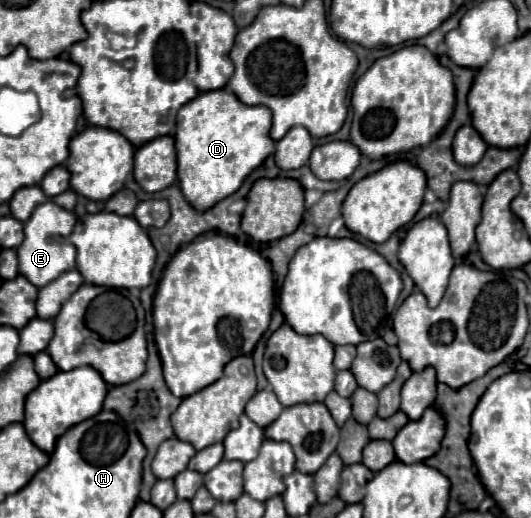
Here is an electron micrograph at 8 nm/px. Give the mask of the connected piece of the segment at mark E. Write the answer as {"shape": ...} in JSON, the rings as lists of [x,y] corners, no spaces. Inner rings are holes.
{"shape":[[[47,201],[39,205],[29,221],[25,223],[25,241],[17,247],[19,255],[19,273],[27,277],[35,287],[43,287],[51,281],[55,281],[61,273],[75,267],[75,247],[55,241],[53,237],[69,237],[73,227],[77,223],[77,217],[73,211],[67,211],[53,201]]]}

